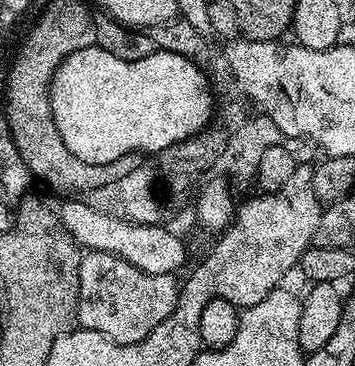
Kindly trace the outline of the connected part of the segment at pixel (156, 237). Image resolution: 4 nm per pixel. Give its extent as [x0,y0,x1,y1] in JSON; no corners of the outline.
[62,200,186,275]

